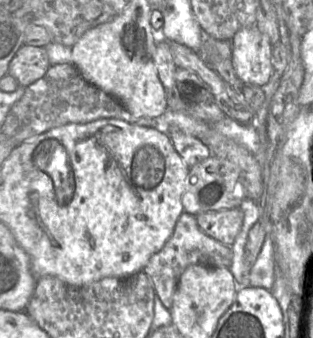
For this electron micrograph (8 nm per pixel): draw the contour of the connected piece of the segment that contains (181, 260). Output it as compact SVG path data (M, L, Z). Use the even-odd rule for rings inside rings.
M183 212L176 222L174 231L163 248L155 253L143 268L153 282L156 296L170 309L180 276L191 265L230 267L233 253L231 246L206 235L198 226L196 216Z

